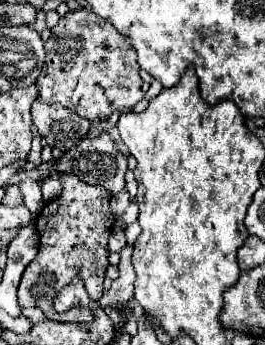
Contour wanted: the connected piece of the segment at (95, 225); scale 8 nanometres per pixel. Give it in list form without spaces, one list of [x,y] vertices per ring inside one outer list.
[[[59,174],[59,178],[63,192],[59,198],[45,202],[45,206],[37,214],[35,230],[39,234],[39,252],[25,268],[17,292],[21,308],[37,306],[51,320],[59,318],[53,308],[55,296],[77,274],[83,276],[85,290],[93,300],[99,300],[103,296],[103,280],[109,268],[107,238],[115,222],[109,206],[111,194],[107,194],[107,190],[103,190],[101,186],[83,184],[83,180],[75,178],[73,174]]]

